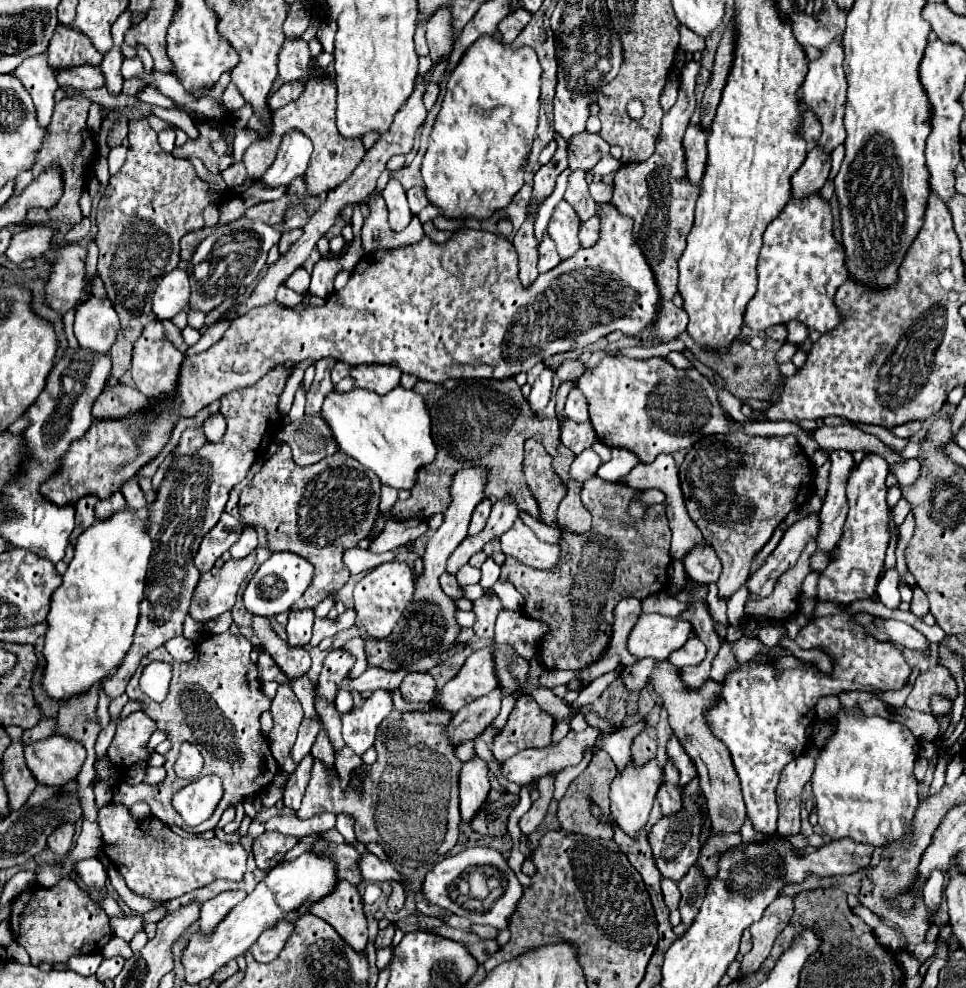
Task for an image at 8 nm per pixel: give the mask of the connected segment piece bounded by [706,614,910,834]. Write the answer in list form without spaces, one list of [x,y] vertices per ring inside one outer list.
[[[848,614],[826,616],[806,624],[800,628],[796,644],[800,648],[826,648],[834,658],[834,672],[826,676],[816,668],[774,670],[768,658],[780,654],[760,656],[726,676],[722,700],[706,714],[714,736],[718,736],[732,754],[748,818],[760,834],[776,832],[778,778],[784,766],[796,760],[806,748],[806,728],[816,718],[816,700],[844,690],[898,690],[910,676],[910,666],[902,652],[890,641],[872,638],[860,624],[850,622]]]

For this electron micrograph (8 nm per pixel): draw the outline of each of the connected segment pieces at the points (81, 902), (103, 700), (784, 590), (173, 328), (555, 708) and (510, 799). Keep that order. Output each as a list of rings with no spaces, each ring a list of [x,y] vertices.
[[[64,878],[54,888],[36,886],[22,892],[12,906],[10,928],[14,940],[26,948],[32,964],[66,962],[70,956],[96,954],[112,938],[110,916],[74,880]]]
[[[100,686],[99,690],[99,701],[97,706],[97,715],[98,715],[98,724],[100,728],[104,728],[104,726],[108,726],[108,722],[110,722],[110,715],[108,711],[108,707],[111,700],[106,696],[102,686]]]
[[[814,540],[804,548],[802,556],[798,558],[796,566],[786,570],[774,586],[774,592],[762,600],[748,600],[746,602],[746,616],[750,618],[768,618],[776,622],[788,620],[792,614],[798,612],[798,598],[802,594],[802,580],[812,572],[810,556],[814,556]]]
[[[162,320],[162,326],[164,326],[164,332],[166,332],[166,338],[180,350],[180,352],[186,352],[186,342],[182,340],[182,334],[180,334],[180,328],[176,324],[172,324],[170,320]]]
[[[538,688],[538,690],[526,690],[526,694],[530,694],[546,712],[554,714],[554,716],[562,716],[564,722],[570,724],[572,720],[572,712],[568,710],[568,706],[562,702],[562,698],[556,698],[552,690],[548,688]]]
[[[492,790],[488,794],[488,802],[484,804],[484,808],[476,814],[476,818],[472,820],[472,830],[480,832],[480,834],[488,834],[488,836],[502,836],[498,832],[506,832],[506,820],[508,820],[508,810],[518,802],[518,796],[514,794],[500,794],[496,790]]]

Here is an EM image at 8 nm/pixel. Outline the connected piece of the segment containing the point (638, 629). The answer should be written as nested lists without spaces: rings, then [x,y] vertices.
[[[640,614],[628,636],[628,652],[640,658],[666,660],[690,636],[690,622],[668,618],[662,614]]]

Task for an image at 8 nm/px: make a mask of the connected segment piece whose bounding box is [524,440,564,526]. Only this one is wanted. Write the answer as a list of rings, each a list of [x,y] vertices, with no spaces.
[[[536,440],[526,442],[526,458],[524,458],[526,480],[528,480],[528,486],[532,488],[536,500],[540,504],[540,520],[548,526],[554,526],[556,524],[556,508],[558,508],[560,500],[564,498],[564,486],[562,486],[562,480],[554,474],[550,462],[552,462],[552,456],[542,448],[542,444],[538,444]]]

